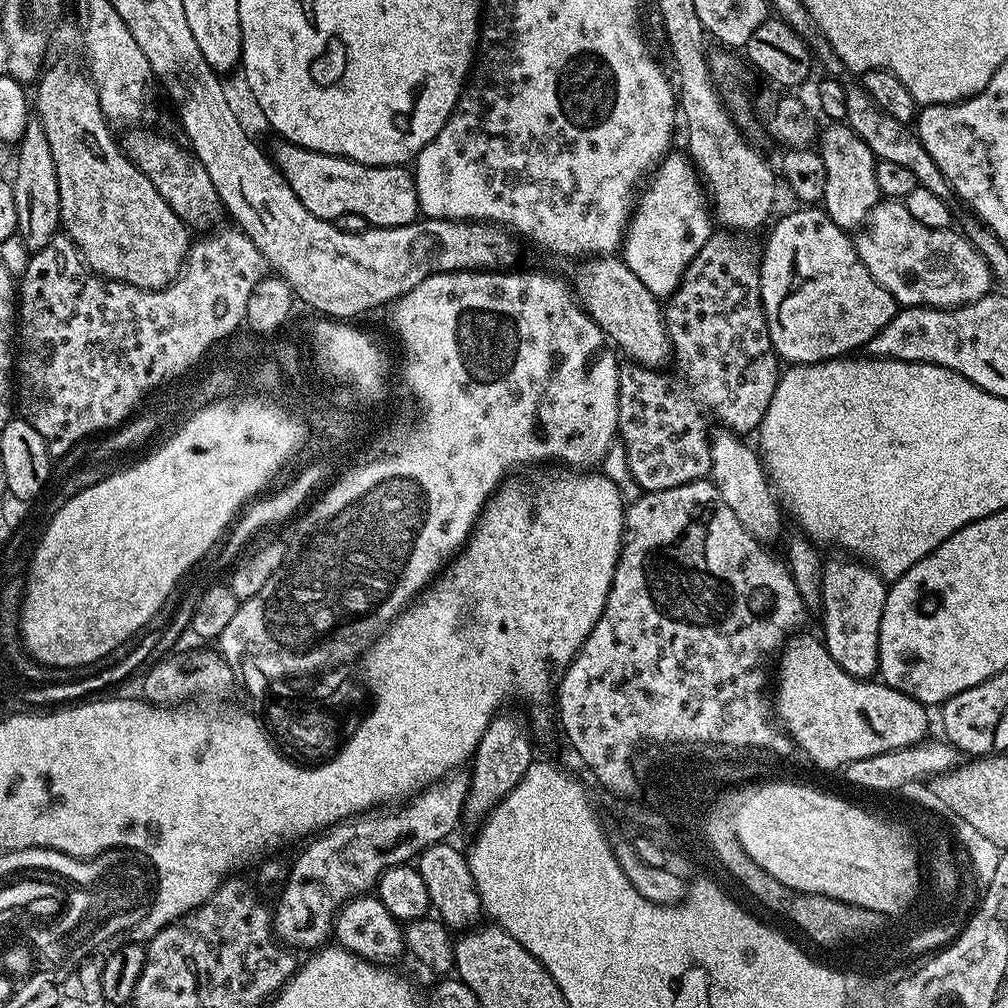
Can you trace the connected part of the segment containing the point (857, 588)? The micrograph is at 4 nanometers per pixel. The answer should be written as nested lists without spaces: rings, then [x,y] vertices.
[[[856,558],[832,560],[823,565],[822,613],[824,636],[822,643],[830,658],[846,670],[846,674],[867,680],[877,675],[880,666],[880,623],[886,606],[889,585],[875,568]]]

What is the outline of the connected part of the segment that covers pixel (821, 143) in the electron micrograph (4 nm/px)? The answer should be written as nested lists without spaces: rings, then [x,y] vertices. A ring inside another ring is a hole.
[[[832,122],[818,136],[818,151],[826,162],[826,190],[822,207],[835,224],[845,230],[856,230],[867,221],[874,205],[882,197],[876,177],[876,156],[858,138],[856,131],[844,122]]]

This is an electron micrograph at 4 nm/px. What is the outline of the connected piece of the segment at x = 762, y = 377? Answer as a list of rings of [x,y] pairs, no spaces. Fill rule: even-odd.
[[[728,230],[713,231],[712,236],[702,246],[702,250],[698,250],[698,254],[684,271],[684,277],[680,279],[680,284],[676,288],[676,291],[667,297],[666,303],[663,305],[664,325],[668,327],[668,338],[672,341],[674,360],[680,363],[680,368],[684,371],[684,376],[688,381],[675,380],[674,377],[667,376],[667,371],[655,368],[646,368],[643,366],[628,366],[632,368],[627,368],[627,366],[621,367],[620,397],[618,398],[618,436],[621,441],[624,439],[624,460],[628,463],[628,472],[632,475],[633,482],[640,487],[639,491],[641,493],[670,490],[674,486],[682,486],[695,480],[703,480],[711,473],[712,445],[710,443],[708,424],[704,421],[703,404],[708,408],[713,408],[720,415],[720,420],[724,423],[721,425],[725,429],[731,430],[736,434],[745,434],[744,432],[755,433],[764,420],[766,410],[772,401],[772,395],[776,393],[776,381],[778,379],[776,364],[778,365],[778,357],[772,350],[770,334],[766,326],[766,314],[762,306],[762,298],[760,297],[760,256],[757,249],[755,252],[744,240],[747,239],[743,235],[733,234]]]

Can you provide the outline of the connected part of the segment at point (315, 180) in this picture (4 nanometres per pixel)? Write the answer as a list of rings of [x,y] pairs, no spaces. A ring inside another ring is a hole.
[[[287,142],[276,143],[280,144],[270,148],[270,155],[310,214],[333,222],[340,215],[358,214],[373,228],[406,226],[417,219],[420,195],[416,193],[416,177],[407,167],[359,164],[345,156],[311,152]]]

